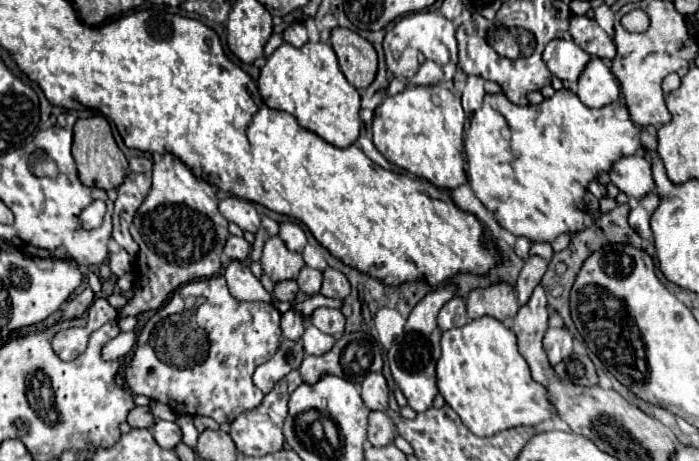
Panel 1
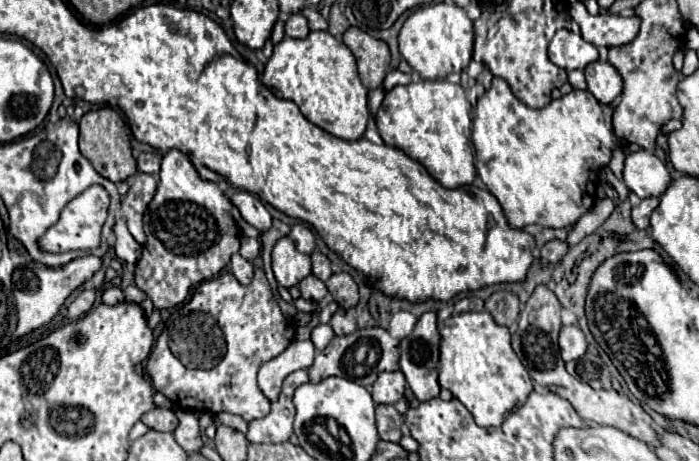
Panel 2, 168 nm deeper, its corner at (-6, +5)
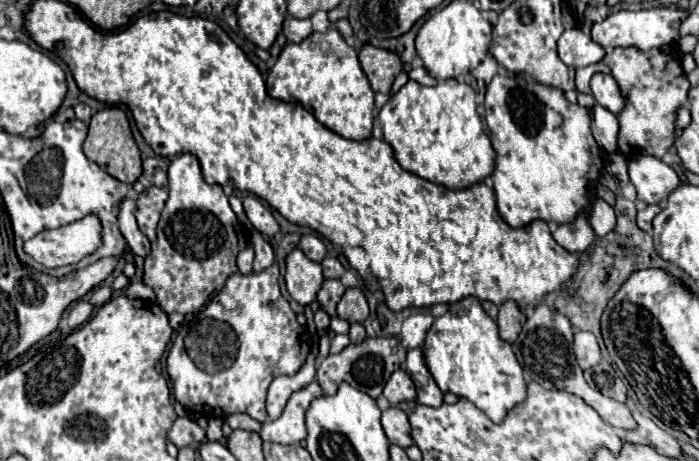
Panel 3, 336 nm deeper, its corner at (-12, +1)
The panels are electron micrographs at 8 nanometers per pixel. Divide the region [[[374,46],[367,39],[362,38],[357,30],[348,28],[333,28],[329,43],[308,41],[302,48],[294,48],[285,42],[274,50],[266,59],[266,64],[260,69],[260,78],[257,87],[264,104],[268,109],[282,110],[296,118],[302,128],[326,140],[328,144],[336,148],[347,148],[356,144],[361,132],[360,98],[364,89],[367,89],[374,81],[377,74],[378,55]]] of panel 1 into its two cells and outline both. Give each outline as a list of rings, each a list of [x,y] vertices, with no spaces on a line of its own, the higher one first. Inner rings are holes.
[[[344,27],[333,28],[329,43],[349,84],[360,92],[367,89],[377,74],[378,55],[374,46],[357,30]]]
[[[308,41],[302,48],[294,48],[288,42],[285,42],[274,50],[273,54],[266,59],[266,64],[260,69],[260,78],[257,80],[257,87],[264,104],[268,109],[282,110],[288,112],[296,118],[302,128],[307,128],[310,132],[326,140],[328,144],[336,148],[347,148],[356,144],[361,132],[361,110],[360,98],[362,92],[349,84],[340,66],[337,56],[330,43]]]

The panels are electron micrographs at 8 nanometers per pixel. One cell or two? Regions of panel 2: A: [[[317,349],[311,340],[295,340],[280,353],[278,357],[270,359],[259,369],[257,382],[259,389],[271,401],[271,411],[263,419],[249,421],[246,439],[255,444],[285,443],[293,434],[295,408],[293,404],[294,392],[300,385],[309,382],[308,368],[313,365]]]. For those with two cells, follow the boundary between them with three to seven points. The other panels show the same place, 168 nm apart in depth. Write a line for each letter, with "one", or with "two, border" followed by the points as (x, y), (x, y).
A: two, border (306, 370), (303, 368), (294, 370), (282, 382), (279, 395), (271, 402)

